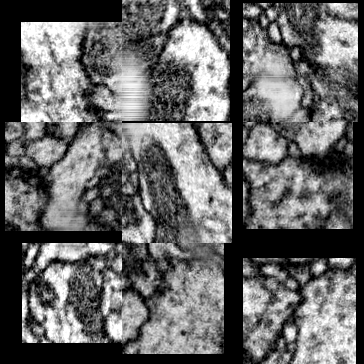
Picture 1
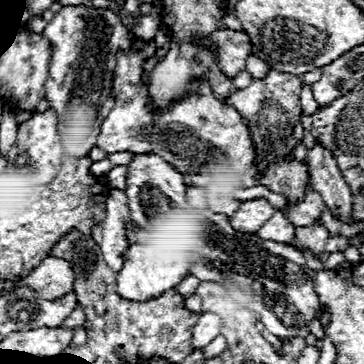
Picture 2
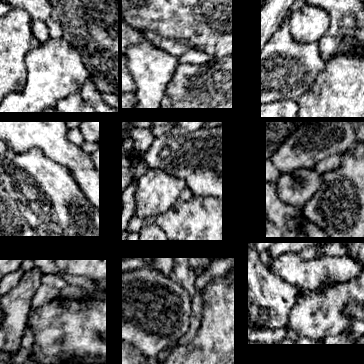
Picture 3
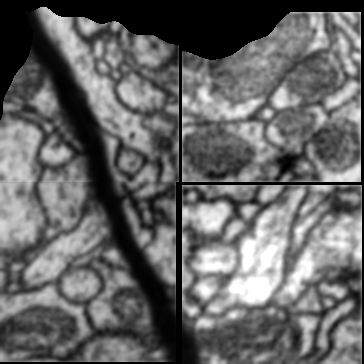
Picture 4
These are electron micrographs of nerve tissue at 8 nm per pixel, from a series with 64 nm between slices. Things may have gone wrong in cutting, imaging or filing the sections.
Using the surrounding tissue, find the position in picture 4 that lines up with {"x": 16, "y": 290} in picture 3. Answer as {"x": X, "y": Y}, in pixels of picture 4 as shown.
{"x": 276, "y": 199}

